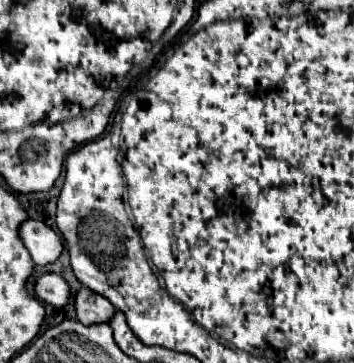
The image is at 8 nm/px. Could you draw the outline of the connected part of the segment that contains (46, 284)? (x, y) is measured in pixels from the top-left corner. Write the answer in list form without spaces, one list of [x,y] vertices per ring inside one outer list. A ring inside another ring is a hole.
[[[44,274],[42,278],[38,278],[34,292],[42,302],[48,302],[56,308],[64,308],[70,300],[70,286],[58,274]]]

